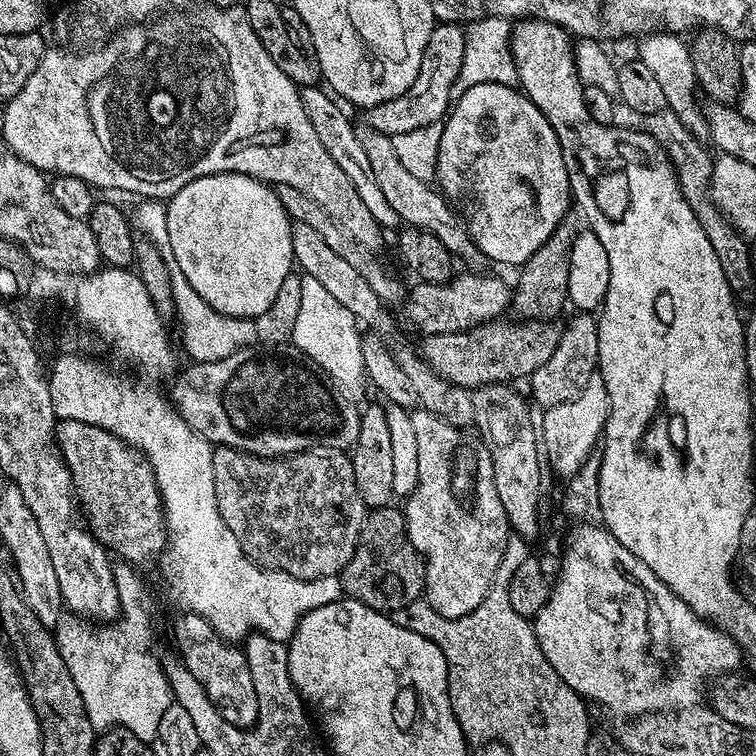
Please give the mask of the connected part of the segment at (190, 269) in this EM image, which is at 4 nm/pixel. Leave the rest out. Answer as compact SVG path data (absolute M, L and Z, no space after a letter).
M213 172L178 190L166 204L168 217L167 251L176 259L175 271L183 274L186 282L222 314L238 318L255 318L270 310L270 302L278 295L282 282L293 275L292 226L293 220L286 214L282 202L276 196L275 187L262 180L237 172Z

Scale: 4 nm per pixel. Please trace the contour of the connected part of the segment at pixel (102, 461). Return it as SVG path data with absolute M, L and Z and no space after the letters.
M60 420L54 428L54 444L70 470L79 507L97 542L104 545L109 553L116 555L117 552L118 555L125 556L129 565L141 566L140 564L150 563L152 559L153 563L165 551L168 529L164 522L164 501L160 499L159 486L151 462L140 449L132 447L112 432L102 430L98 426L90 426L90 422Z

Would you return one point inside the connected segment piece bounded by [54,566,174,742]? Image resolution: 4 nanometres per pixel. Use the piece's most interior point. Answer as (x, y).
(123, 683)

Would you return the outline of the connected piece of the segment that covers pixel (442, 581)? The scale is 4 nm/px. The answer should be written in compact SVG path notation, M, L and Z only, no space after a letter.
M417 407L412 412L410 422L414 426L414 435L416 435L418 445L418 486L414 486L412 493L406 497L405 504L408 505L403 505L402 511L410 542L424 557L424 590L422 596L430 606L434 606L434 610L438 614L442 614L451 620L462 618L466 614L470 614L470 610L478 610L478 606L482 606L482 598L486 598L486 594L494 582L494 574L502 562L502 554L506 550L506 542L510 535L506 510L502 510L502 501L498 498L498 489L494 486L494 462L490 458L488 445L475 431L454 426L450 422L446 422L446 418L438 418L438 414L430 414L430 410L421 407Z

